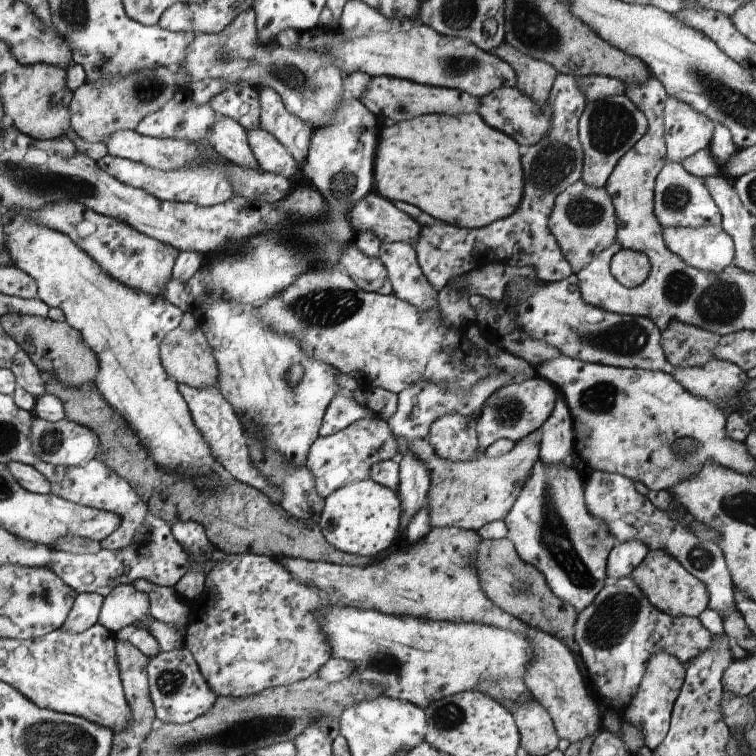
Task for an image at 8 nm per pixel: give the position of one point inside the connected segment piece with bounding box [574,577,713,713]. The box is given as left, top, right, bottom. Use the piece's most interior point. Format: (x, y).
(616, 633)

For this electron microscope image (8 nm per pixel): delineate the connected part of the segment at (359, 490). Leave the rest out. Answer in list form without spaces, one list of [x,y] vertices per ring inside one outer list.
[[[368,478],[343,486],[329,494],[321,510],[319,525],[326,540],[338,550],[366,558],[376,556],[388,550],[398,536],[398,520],[400,520],[400,501],[398,496],[374,479]]]

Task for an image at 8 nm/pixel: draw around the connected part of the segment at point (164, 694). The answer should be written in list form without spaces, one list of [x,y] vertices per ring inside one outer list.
[[[186,646],[173,651],[161,651],[149,659],[147,664],[150,696],[155,716],[164,723],[186,724],[213,708],[217,694],[209,686],[200,664]]]

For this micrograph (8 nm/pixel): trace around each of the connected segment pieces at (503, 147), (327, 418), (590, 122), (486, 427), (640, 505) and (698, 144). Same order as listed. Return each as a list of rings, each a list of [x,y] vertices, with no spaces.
[[[477,112],[461,115],[447,115],[444,113],[426,113],[409,121],[400,121],[390,126],[384,126],[381,134],[381,144],[378,145],[376,168],[374,169],[375,190],[379,195],[383,195],[393,203],[396,200],[408,202],[412,206],[418,206],[426,214],[433,216],[442,223],[449,225],[466,227],[467,229],[477,229],[492,224],[494,221],[506,218],[520,208],[524,200],[525,175],[521,162],[520,144],[507,135],[504,131],[490,127]]]
[[[338,395],[332,400],[332,404],[324,416],[320,430],[320,436],[325,437],[339,433],[340,430],[348,428],[353,422],[370,417],[373,414],[369,408],[356,402],[353,398]]]
[[[624,93],[585,103],[577,124],[585,159],[581,179],[591,187],[604,187],[618,161],[649,127],[646,115]]]
[[[534,376],[534,378],[518,378],[512,380],[507,385],[494,391],[486,400],[481,412],[476,415],[476,430],[479,440],[479,454],[482,455],[489,448],[493,442],[500,439],[508,439],[514,442],[521,441],[524,437],[527,437],[535,430],[538,430],[546,421],[549,420],[555,407],[557,398],[556,388],[542,379],[540,376]]]
[[[592,471],[585,478],[585,503],[589,513],[607,522],[618,543],[631,540],[643,542],[652,551],[664,551],[673,556],[690,574],[699,578],[708,591],[708,609],[720,614],[735,608],[734,584],[723,550],[712,541],[701,539],[689,530],[686,512],[670,513],[657,509],[646,492],[627,476],[606,471]]]
[[[668,96],[663,110],[667,160],[680,163],[701,149],[708,149],[715,122],[689,104]]]

